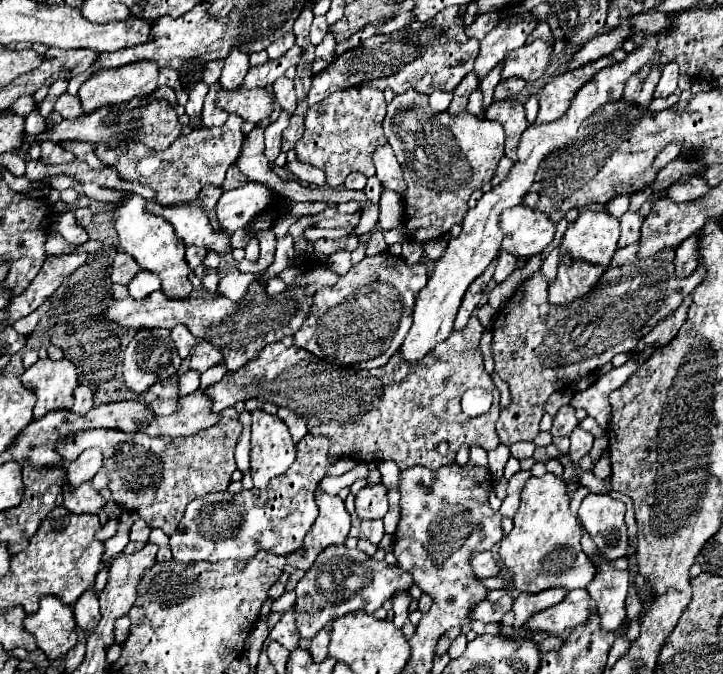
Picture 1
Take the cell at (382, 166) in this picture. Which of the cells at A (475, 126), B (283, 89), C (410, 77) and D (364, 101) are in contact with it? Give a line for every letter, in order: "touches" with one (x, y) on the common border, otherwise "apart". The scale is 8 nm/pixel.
A: touches (400, 166)
B: apart
C: apart
D: touches (372, 158)

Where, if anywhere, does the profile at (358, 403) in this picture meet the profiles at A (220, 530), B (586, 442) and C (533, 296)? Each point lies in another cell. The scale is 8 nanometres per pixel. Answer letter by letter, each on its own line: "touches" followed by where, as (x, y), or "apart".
A: touches (329, 443)
B: apart
C: touches (495, 426)

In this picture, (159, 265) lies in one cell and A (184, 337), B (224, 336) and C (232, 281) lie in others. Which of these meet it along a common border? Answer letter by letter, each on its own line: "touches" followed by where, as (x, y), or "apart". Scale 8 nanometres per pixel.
A: apart
B: touches (174, 298)
C: apart

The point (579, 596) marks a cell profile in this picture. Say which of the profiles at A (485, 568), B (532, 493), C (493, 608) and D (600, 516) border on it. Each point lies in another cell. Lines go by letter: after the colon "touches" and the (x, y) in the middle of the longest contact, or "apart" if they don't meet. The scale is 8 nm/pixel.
A: apart
B: touches (576, 588)
C: apart
D: apart

